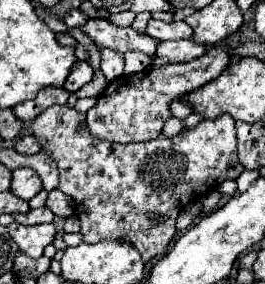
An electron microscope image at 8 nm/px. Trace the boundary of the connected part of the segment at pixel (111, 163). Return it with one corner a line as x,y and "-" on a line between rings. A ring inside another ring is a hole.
53,105
45,109
33,121
33,135
41,141
43,149
51,153
59,167
59,189
73,199
75,213
81,219
81,233
87,243
97,243
103,239
119,239
127,237
133,247
139,251
143,262
163,255
165,247
175,235
177,213
185,209
191,201
207,195
217,189
227,179
237,179
243,173
243,165
237,159
237,139
235,139
235,119
229,115
219,115
215,121
201,121
191,129
183,129
179,135
167,139
157,137
145,143
109,143
99,141
87,129
79,129
85,123
85,115
77,113
67,105
-
149,215
163,215
169,221
161,225
153,225

